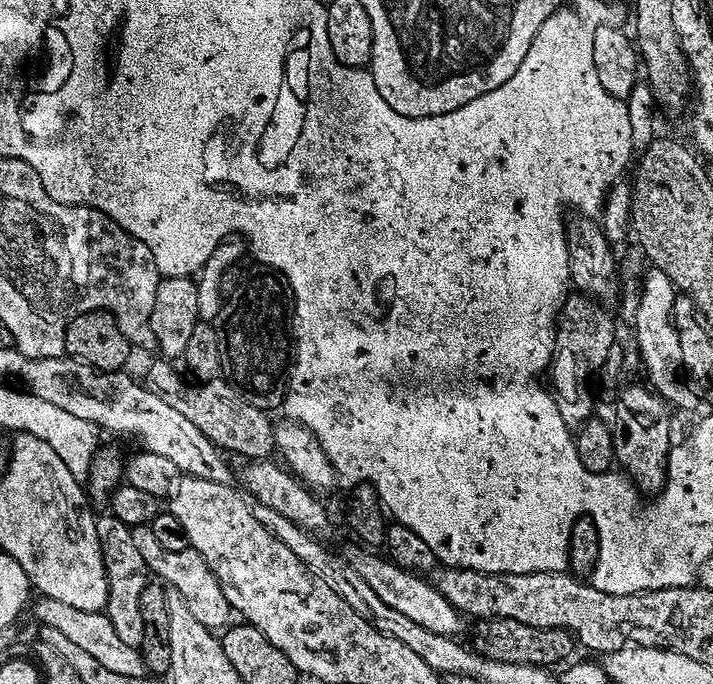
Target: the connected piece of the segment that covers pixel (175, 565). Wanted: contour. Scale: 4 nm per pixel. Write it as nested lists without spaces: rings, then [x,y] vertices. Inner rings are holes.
[[[147,524],[133,527],[132,533],[136,549],[142,553],[142,562],[146,562],[149,573],[169,589],[177,591],[203,626],[220,630],[229,623],[228,616],[233,615],[232,607],[226,602],[226,594],[222,594],[218,578],[212,573],[210,566],[206,566],[206,558],[202,558],[202,554],[198,554],[191,546],[186,550],[166,550],[166,546],[162,546],[158,538],[154,538],[154,530]]]

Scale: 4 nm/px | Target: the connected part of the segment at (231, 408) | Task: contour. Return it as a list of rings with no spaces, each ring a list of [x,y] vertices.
[[[156,358],[149,366],[146,385],[150,391],[167,405],[174,406],[188,421],[194,422],[206,438],[225,453],[244,456],[245,461],[263,460],[273,455],[276,447],[274,420],[268,417],[271,415],[265,409],[250,406],[250,402],[246,402],[246,398],[242,398],[242,394],[223,378],[203,382],[184,380],[185,373],[172,364],[175,363],[171,359]]]

